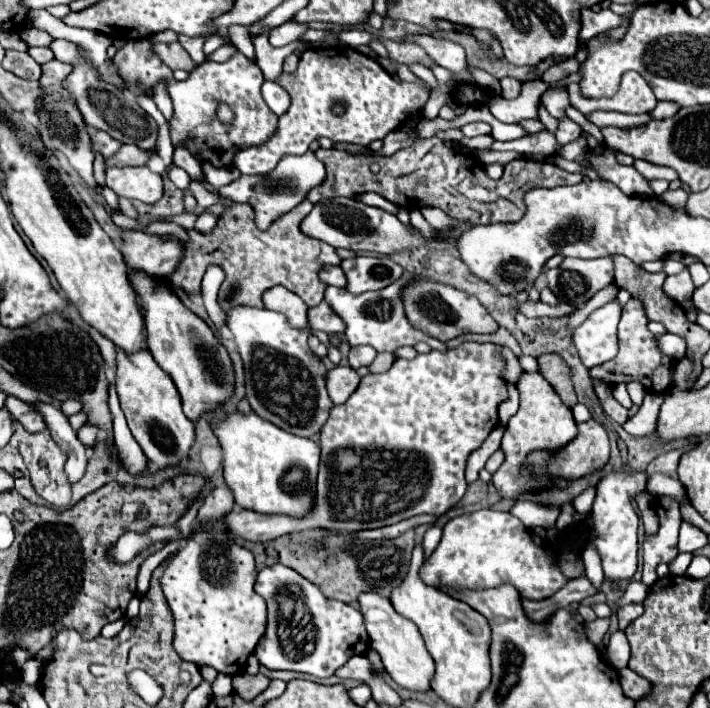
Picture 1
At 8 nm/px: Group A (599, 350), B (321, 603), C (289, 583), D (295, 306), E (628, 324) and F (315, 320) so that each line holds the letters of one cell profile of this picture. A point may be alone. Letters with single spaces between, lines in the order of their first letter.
A
B C
D
E
F

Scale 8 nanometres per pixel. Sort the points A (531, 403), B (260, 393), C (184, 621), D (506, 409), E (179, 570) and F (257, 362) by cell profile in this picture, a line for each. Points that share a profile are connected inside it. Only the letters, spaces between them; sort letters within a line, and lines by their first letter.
A
B F
C E
D

